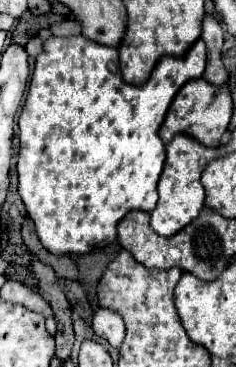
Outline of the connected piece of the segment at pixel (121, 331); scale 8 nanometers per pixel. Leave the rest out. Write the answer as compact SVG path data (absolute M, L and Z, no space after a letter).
M99 306L93 314L91 328L97 336L105 338L111 346L115 346L115 348L121 346L123 336L125 336L125 326L123 326L123 318L119 318L119 314L115 314L115 310Z

